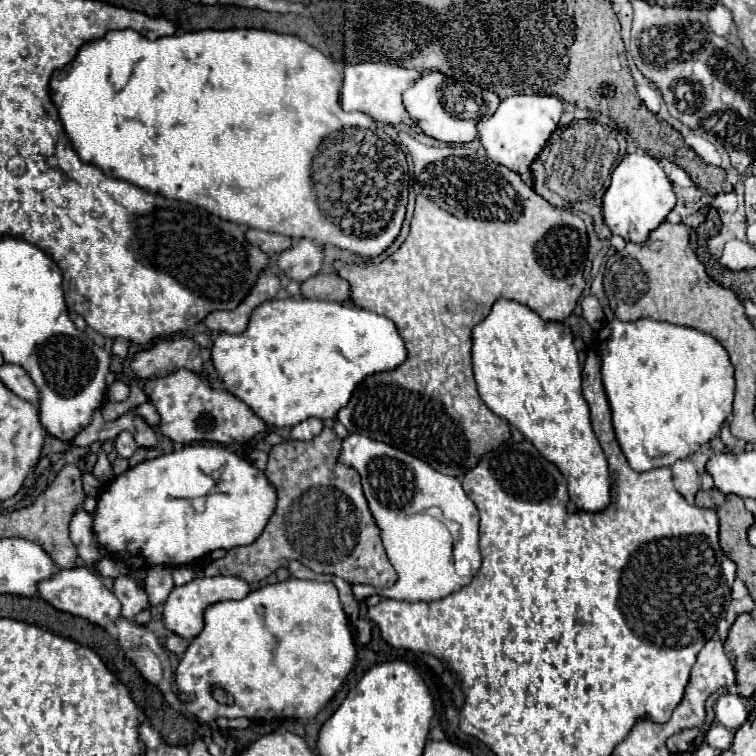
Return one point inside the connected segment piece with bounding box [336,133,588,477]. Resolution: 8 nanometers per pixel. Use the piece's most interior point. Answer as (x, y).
(479, 234)

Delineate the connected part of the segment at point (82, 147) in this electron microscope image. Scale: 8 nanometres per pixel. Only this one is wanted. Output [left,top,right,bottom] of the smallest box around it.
[50,29,408,257]

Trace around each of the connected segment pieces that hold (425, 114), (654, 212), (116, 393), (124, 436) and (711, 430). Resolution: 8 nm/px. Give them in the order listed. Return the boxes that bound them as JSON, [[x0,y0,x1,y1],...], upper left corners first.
[[404,73,478,143],[602,153,676,243],[106,381,128,401],[116,431,138,459],[598,319,736,471]]

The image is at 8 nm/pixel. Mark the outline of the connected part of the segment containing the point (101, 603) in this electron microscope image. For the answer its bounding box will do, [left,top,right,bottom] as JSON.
[40,567,122,627]

